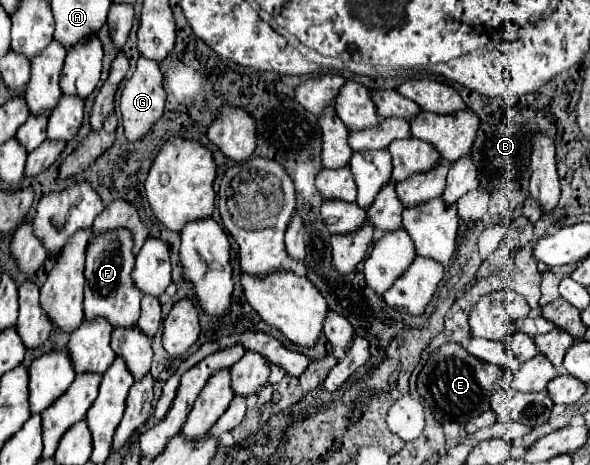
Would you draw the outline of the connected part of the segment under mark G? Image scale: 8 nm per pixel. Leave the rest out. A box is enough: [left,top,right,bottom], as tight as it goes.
[119,56,165,142]

